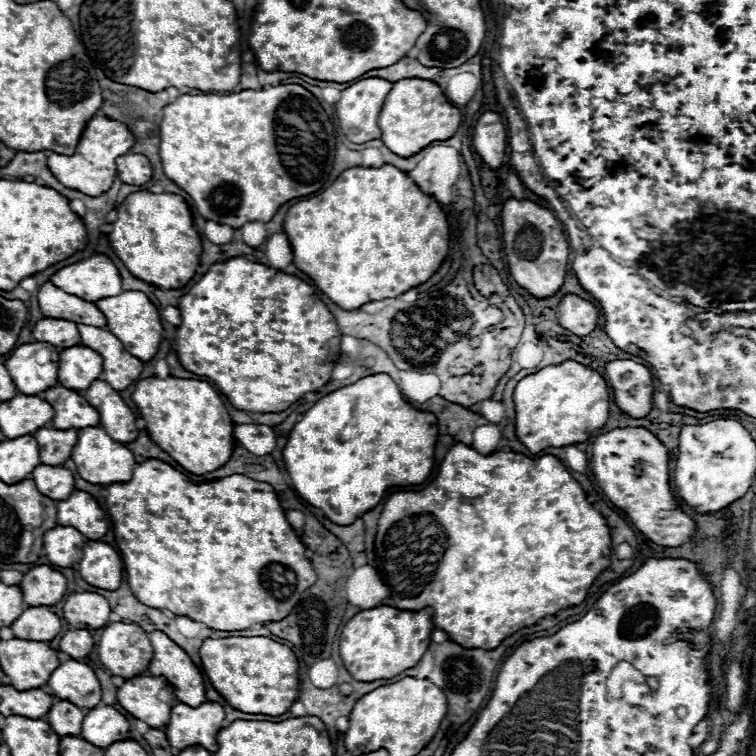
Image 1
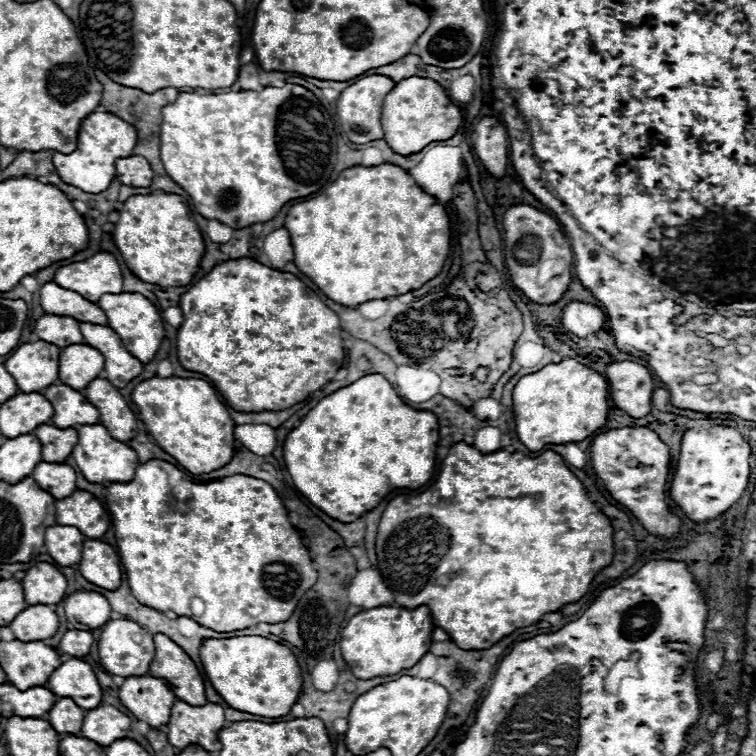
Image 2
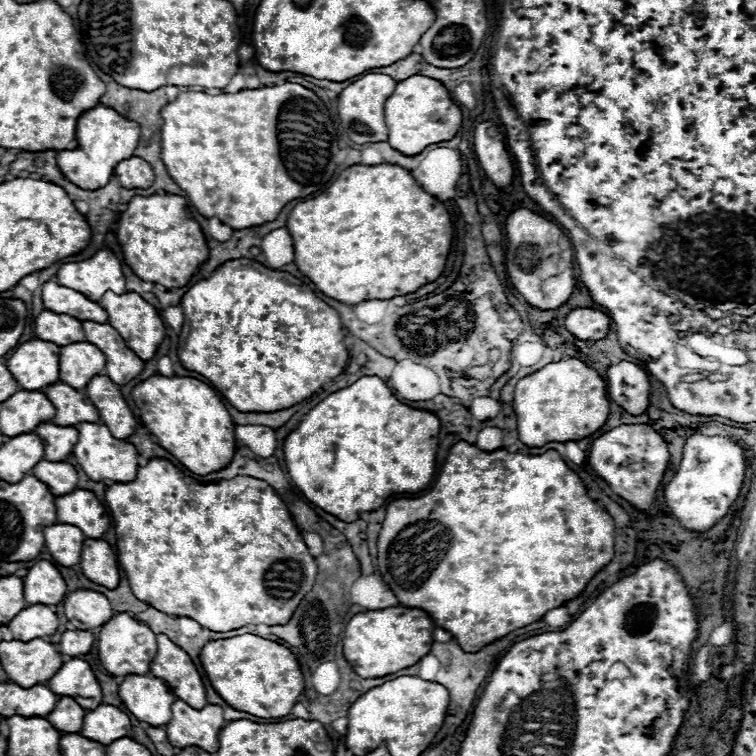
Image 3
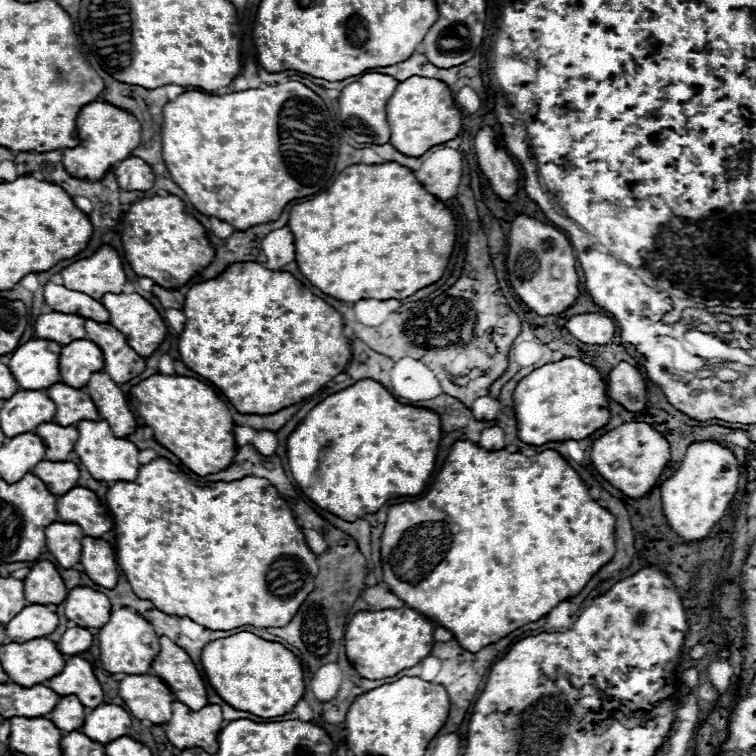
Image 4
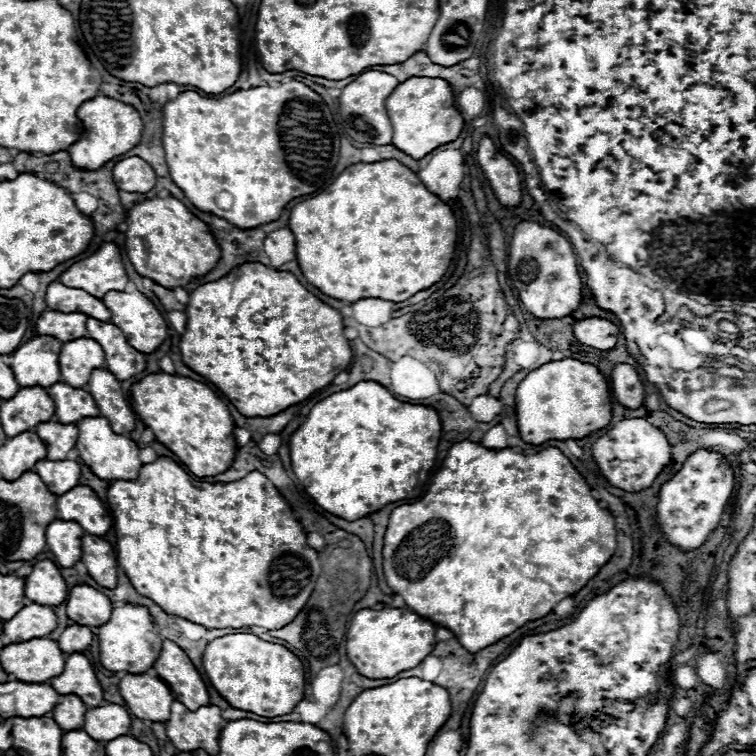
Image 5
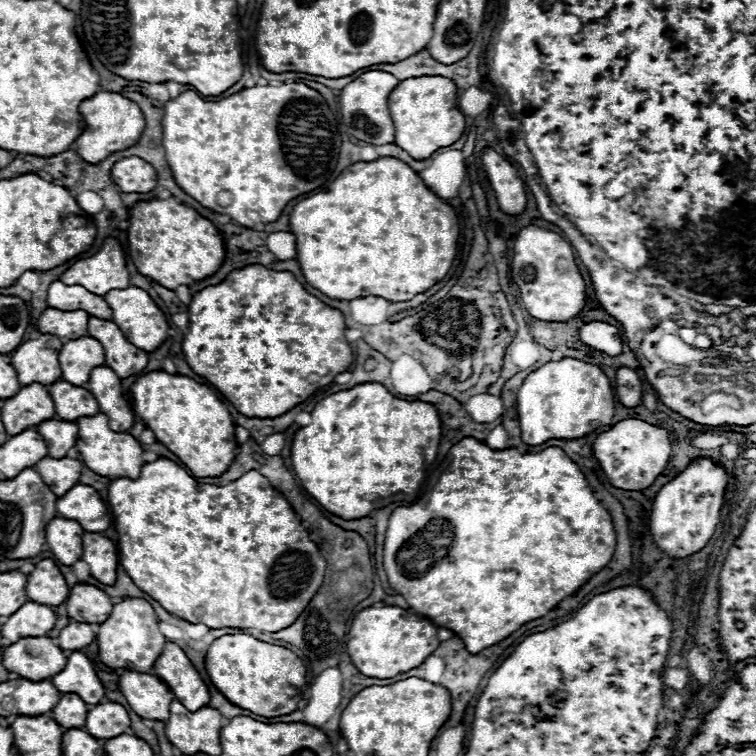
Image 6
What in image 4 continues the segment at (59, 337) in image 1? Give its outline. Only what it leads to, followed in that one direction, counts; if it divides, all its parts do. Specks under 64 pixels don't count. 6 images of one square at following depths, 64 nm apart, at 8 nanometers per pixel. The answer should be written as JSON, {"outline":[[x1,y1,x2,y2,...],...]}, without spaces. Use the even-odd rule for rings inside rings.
{"outline":[[62,312,40,314,36,318,34,332,38,338,54,340,58,344,70,344,72,340,86,338,84,318,76,314,62,314]]}

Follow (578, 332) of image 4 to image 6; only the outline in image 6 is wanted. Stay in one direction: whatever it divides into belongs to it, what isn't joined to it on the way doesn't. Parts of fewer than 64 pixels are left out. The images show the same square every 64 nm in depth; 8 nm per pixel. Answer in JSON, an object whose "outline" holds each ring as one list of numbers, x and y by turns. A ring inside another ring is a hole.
{"outline":[[588,322,580,328,580,340,594,350,600,350,608,356,622,354,622,336,620,330,606,322]]}

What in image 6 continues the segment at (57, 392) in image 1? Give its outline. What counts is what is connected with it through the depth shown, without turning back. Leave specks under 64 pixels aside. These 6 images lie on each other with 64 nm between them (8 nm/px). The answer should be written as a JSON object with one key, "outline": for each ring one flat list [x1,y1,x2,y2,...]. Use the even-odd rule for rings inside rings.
{"outline":[[58,380,48,386,48,394,54,400,56,416,66,422,74,422,80,416,94,416,98,414,96,398,80,386,74,386,66,380]]}

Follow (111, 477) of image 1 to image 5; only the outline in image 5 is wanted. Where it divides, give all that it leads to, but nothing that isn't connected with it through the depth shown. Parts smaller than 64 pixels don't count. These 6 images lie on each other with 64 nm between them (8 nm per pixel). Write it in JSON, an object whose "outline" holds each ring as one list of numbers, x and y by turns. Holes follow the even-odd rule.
{"outline":[[98,416,96,420,80,420,78,426,78,442,76,450,84,464,104,480,136,480,138,472,142,468,140,462,140,448,138,444,124,436,124,434,114,434,108,420,104,416]]}

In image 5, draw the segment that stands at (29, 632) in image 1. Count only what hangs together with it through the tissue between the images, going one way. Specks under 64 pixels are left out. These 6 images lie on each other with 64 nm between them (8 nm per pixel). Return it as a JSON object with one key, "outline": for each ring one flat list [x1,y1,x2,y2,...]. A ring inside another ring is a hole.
{"outline":[[28,604,24,606,12,620,6,620,2,626,2,634,12,643,23,642,46,636,56,628,56,614,48,606]]}

